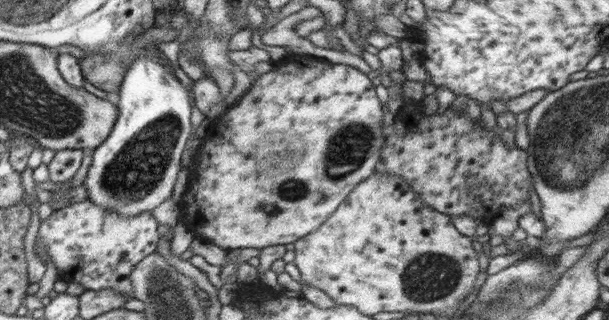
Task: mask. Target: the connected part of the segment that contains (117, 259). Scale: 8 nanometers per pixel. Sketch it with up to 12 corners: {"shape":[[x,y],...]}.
{"shape":[[83,200],[41,224],[63,281],[133,294],[161,241],[152,213]]}

